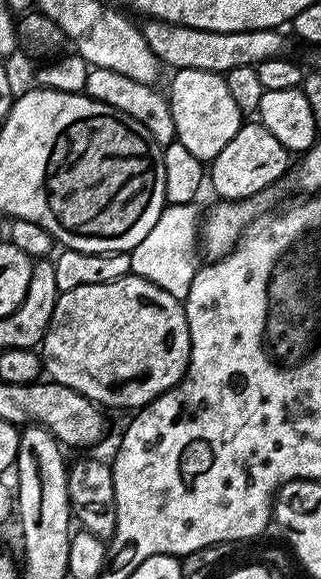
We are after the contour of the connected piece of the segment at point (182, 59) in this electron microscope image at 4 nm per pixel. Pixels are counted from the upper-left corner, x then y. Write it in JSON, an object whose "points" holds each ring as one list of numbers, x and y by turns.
{"points":[[149,18,142,21,139,27,159,62,166,67,173,66,174,71,195,68,224,76,231,68,256,67,263,60,271,60,286,53,285,38,280,29,211,32,203,28,164,22,161,18]]}

